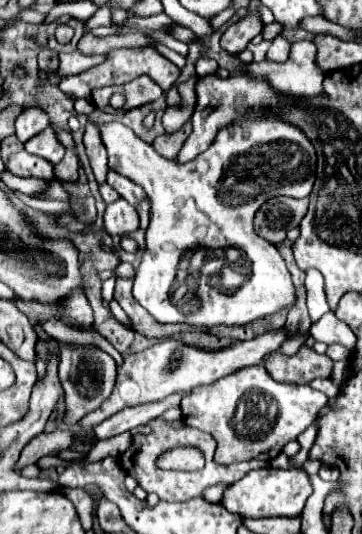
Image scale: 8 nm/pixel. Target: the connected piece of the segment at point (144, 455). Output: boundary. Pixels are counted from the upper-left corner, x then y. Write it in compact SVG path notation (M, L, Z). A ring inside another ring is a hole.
M152 420L150 426L154 428L154 432L150 436L134 436L134 442L132 442L132 448L126 450L122 454L122 466L126 468L126 472L130 476L136 478L138 486L142 486L146 492L154 492L158 494L160 500L164 502L184 502L184 500L190 500L190 498L196 498L196 496L204 496L204 490L208 486L214 486L214 484L234 484L236 480L242 480L250 470L256 470L256 468L264 468L266 464L262 460L250 460L250 462L240 462L240 464L232 464L232 466L218 466L212 456L214 456L214 450L216 450L216 442L210 434L206 432L200 432L198 428L192 428L192 426L186 426L182 430L174 430L170 426L166 426L164 420ZM180 446L192 446L192 448L200 448L200 452L204 454L206 458L206 466L198 472L170 472L170 470L160 470L156 466L156 458L160 454L164 454L166 450L172 450L172 448L180 448Z

